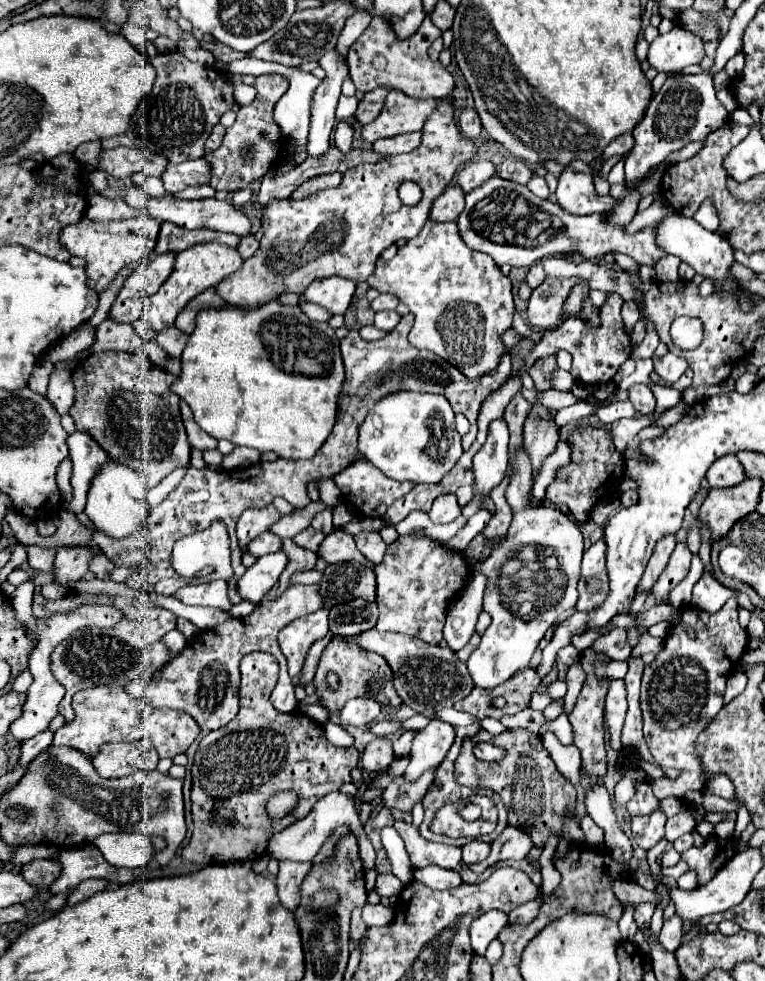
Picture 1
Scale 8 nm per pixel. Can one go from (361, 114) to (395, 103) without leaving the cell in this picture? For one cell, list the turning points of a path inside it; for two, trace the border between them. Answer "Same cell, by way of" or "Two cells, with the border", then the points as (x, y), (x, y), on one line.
Two cells, with the border (363, 126), (369, 125), (378, 118), (385, 105), (386, 97), (391, 90)

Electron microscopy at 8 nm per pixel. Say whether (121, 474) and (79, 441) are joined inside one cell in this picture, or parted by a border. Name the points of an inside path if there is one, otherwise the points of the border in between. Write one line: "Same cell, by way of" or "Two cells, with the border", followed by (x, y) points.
Two cells, with the border (84, 512), (90, 479), (94, 477), (98, 467), (103, 462), (108, 461), (109, 458)

